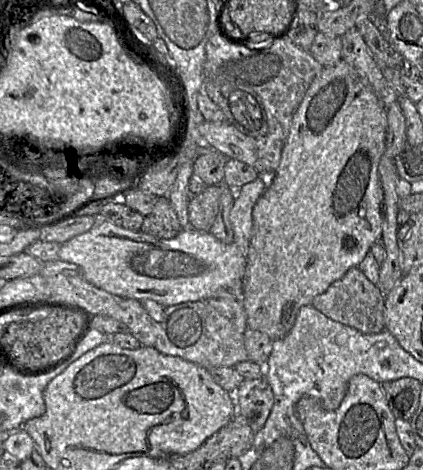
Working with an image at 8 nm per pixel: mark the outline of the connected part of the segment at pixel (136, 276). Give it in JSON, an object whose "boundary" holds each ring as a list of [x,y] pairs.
{"boundary":[[[259,176],[235,191],[230,210],[234,240],[230,244],[196,229],[182,229],[171,239],[157,239],[100,219],[89,231],[62,244],[59,259],[78,265],[88,282],[106,292],[139,301],[151,299],[163,307],[206,300],[219,289],[239,291],[246,271],[252,211],[268,187],[267,177]]]}

